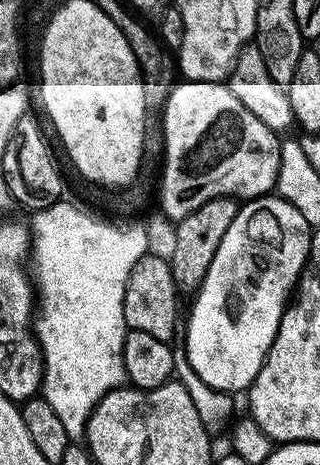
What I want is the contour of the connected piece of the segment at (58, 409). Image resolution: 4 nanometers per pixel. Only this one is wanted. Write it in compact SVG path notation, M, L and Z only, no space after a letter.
M39 208L32 213L31 219L31 276L35 281L35 292L39 297L39 311L35 316L35 331L37 341L41 347L41 357L45 363L45 373L41 383L40 395L44 396L47 402L51 402L51 410L55 410L56 416L63 421L63 427L67 430L70 441L77 442L85 435L85 427L89 421L89 415L95 410L95 406L112 389L122 387L126 383L127 377L123 366L123 342L125 341L126 326L123 318L123 294L127 286L127 278L139 262L150 251L149 236L145 233L145 228L141 224L125 224L120 228L117 224L108 224L105 220L100 220L97 216L92 216L89 212L84 212L81 208Z

